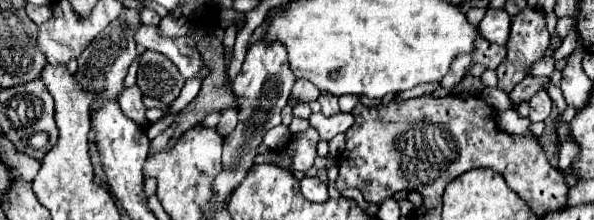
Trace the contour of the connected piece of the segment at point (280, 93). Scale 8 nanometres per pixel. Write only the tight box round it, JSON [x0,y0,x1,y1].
[215,39,297,203]

